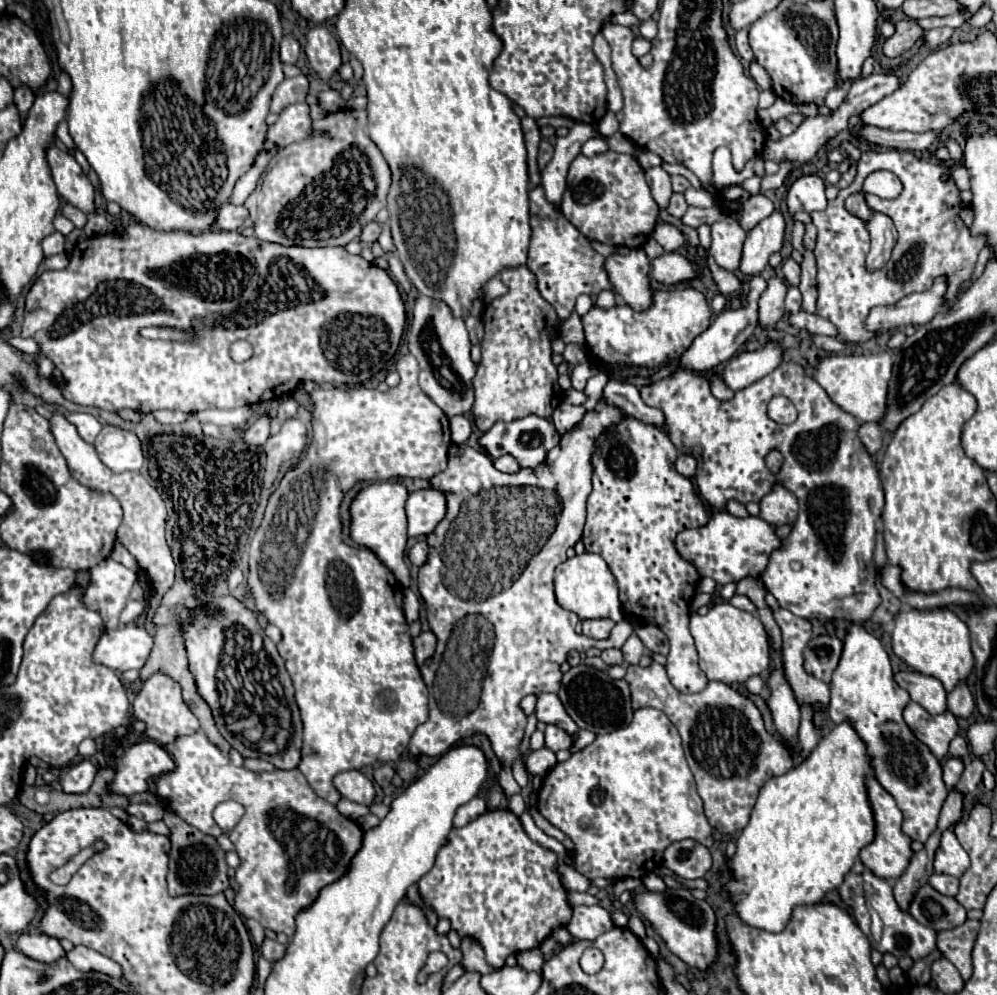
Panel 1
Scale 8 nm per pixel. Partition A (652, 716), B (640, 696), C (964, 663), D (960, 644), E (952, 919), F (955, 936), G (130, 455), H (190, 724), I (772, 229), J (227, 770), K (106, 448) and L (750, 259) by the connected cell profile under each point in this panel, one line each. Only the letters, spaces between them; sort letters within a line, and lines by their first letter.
A
B
C D
E
F
G K
H
I L
J

